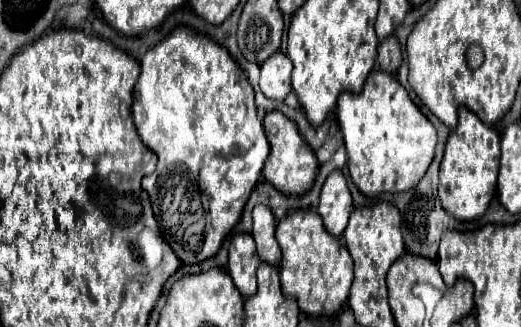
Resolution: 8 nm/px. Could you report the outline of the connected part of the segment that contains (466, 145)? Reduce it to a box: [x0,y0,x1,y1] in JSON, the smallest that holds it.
[439,108,499,220]

